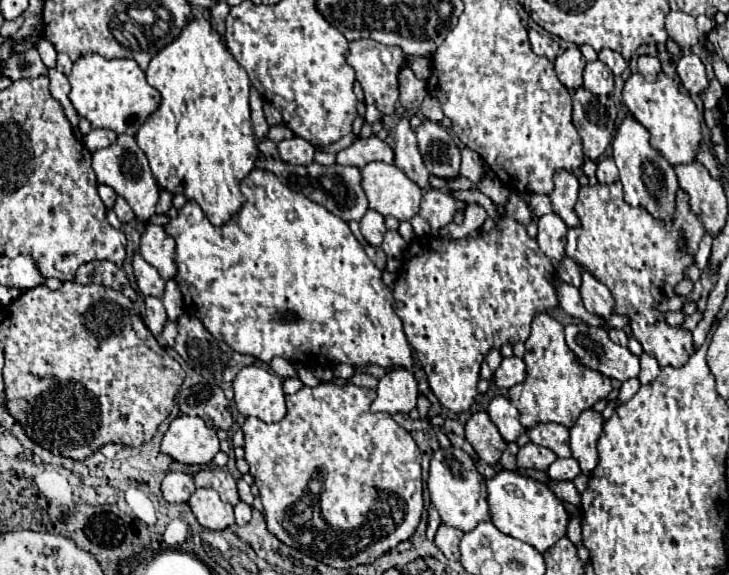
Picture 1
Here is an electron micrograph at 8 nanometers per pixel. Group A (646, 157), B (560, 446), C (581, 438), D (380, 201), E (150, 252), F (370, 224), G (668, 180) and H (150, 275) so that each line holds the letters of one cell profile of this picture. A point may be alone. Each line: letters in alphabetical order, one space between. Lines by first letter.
A G
B
C
D
E
F
H

